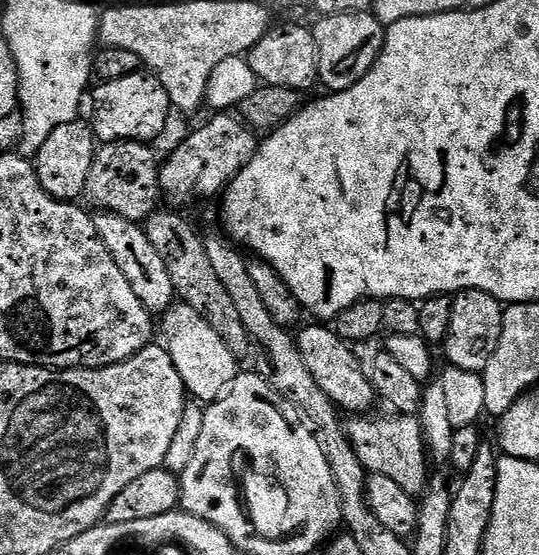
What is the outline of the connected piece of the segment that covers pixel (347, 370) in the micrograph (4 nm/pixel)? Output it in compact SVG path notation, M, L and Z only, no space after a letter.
M313 323L317 325L309 325L298 328L295 333L295 340L299 347L299 355L303 355L303 363L307 363L307 371L311 371L311 376L315 378L315 383L319 383L319 387L323 387L323 391L327 391L327 395L332 399L338 410L344 411L349 415L365 415L370 412L369 409L375 402L375 394L373 384L369 382L369 374L364 368L357 366L357 357L353 354L354 346L344 341L328 324Z

